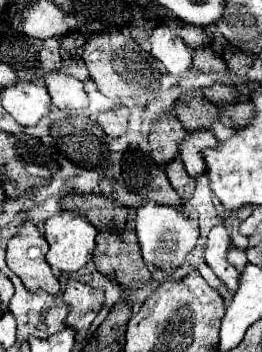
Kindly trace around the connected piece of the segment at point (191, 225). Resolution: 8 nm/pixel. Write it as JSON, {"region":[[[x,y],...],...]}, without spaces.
{"region":[[[142,201],[136,215],[136,235],[142,247],[142,257],[150,269],[162,269],[166,273],[172,273],[174,267],[168,269],[168,263],[182,263],[186,253],[190,253],[196,245],[196,239],[200,237],[198,231],[198,219],[196,213],[186,213],[172,205],[160,205],[156,201]]]}

